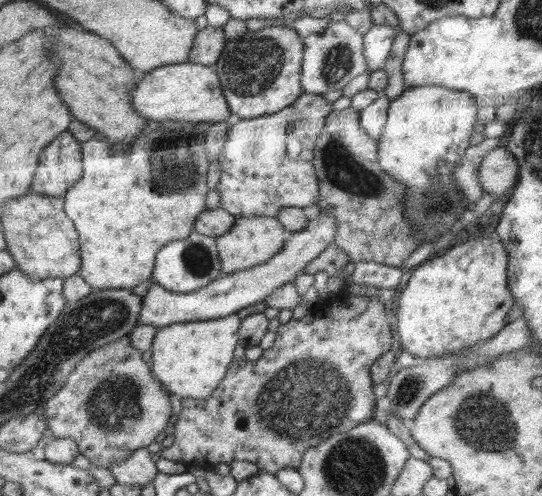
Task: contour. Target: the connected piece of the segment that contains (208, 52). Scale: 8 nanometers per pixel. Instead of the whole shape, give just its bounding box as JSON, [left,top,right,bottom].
[188,25,226,66]

